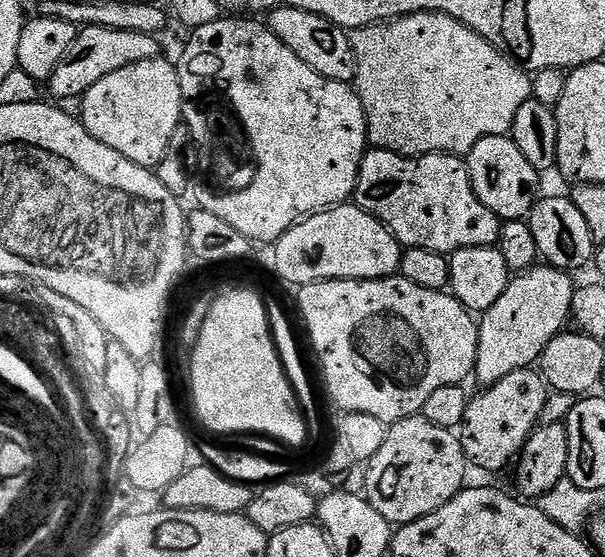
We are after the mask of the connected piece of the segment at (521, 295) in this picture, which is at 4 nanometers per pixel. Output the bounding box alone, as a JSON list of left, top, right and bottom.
[474,266,576,386]

